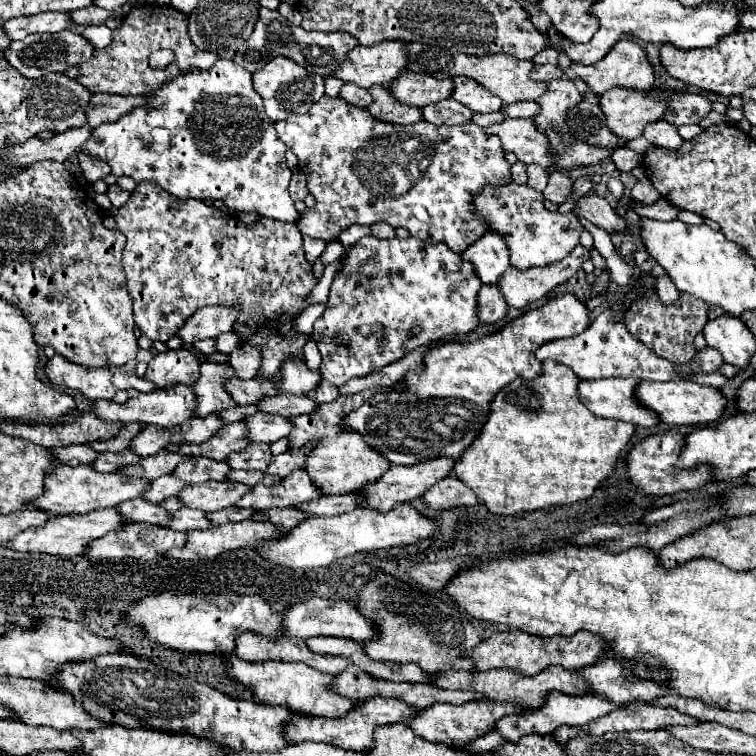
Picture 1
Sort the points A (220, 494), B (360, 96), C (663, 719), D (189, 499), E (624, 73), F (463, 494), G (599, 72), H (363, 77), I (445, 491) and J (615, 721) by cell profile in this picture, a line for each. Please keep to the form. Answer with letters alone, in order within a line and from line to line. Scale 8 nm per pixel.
A D
B
C J
E G
F I
H

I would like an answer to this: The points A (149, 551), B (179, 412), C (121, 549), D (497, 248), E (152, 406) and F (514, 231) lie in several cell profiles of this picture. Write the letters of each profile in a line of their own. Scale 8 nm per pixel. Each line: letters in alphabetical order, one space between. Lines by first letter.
A C
B E
D
F

